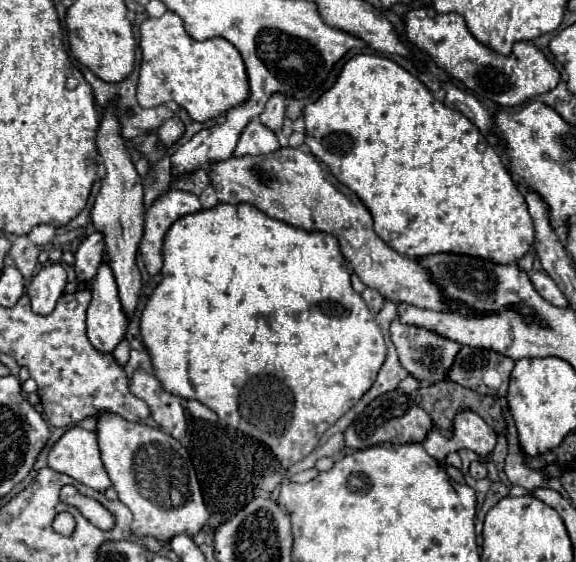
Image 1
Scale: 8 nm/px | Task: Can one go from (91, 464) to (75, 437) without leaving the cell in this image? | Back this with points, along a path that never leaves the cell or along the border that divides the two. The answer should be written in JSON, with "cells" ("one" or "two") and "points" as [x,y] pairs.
{"cells":"one","points":[[86,462]]}

